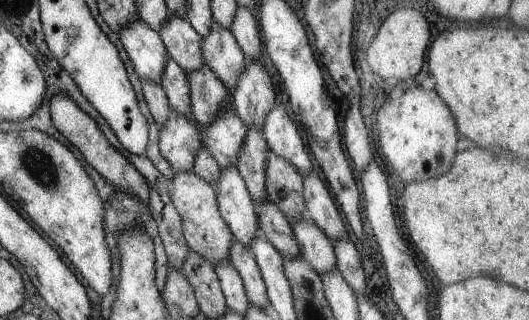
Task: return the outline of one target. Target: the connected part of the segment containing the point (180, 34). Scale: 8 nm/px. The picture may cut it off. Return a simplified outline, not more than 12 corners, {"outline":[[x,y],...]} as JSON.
{"outline":[[187,18],[159,31],[168,57],[187,75],[204,64],[202,39]]}

